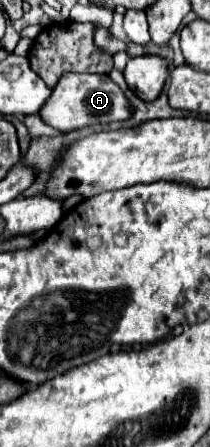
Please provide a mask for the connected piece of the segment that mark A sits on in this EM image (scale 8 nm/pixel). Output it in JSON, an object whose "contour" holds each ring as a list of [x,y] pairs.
{"contour":[[[67,73],[59,79],[57,87],[53,89],[49,101],[39,111],[43,121],[61,133],[81,129],[85,125],[95,123],[111,123],[129,119],[129,101],[125,99],[123,91],[107,77],[107,75],[81,75],[81,73]]]}

